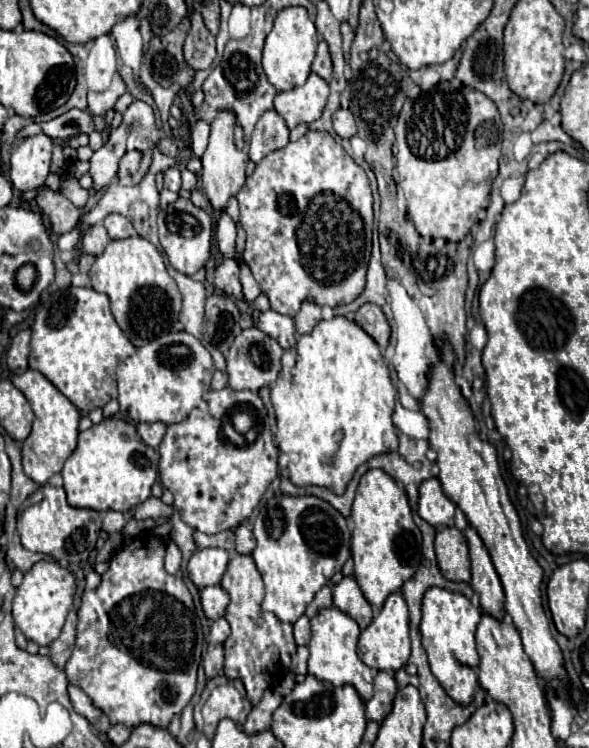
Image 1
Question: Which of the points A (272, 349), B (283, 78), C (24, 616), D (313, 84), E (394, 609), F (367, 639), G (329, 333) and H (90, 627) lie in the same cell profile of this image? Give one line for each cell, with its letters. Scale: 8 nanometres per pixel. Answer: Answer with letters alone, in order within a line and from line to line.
A
B
C
D
E F
G
H

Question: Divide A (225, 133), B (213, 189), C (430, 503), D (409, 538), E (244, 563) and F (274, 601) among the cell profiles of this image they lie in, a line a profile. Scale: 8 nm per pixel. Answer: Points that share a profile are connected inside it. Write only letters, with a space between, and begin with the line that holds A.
A B
C
D
E
F

